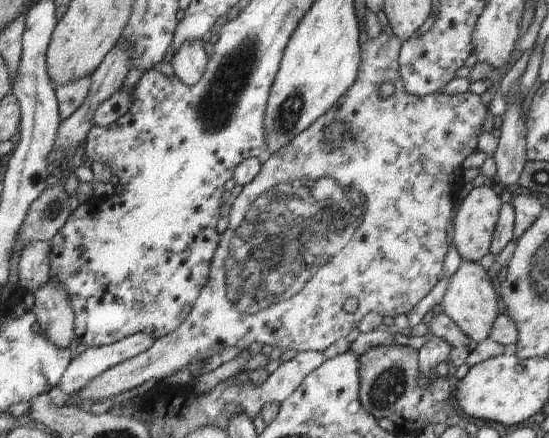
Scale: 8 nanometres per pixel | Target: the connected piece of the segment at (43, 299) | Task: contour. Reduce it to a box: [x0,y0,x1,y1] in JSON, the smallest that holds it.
[32,279,75,347]

